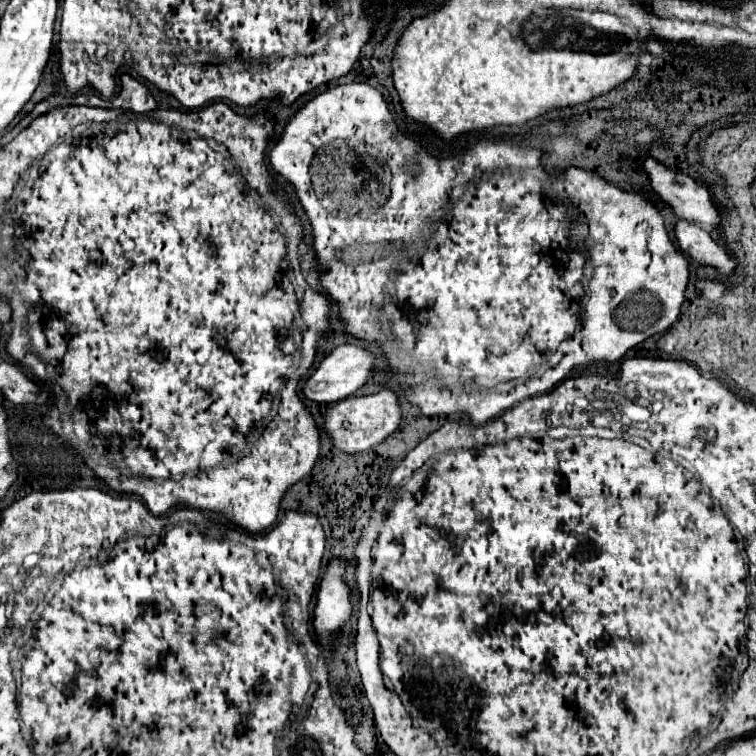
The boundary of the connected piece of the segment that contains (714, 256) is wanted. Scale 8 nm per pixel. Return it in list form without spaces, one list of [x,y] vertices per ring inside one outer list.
[[[678,219],[674,225],[674,235],[676,235],[678,247],[692,259],[696,259],[704,265],[712,265],[724,275],[730,275],[734,271],[736,263],[730,259],[728,251],[724,247],[720,247],[710,237],[710,233],[704,231],[702,227],[698,227],[696,223]]]

